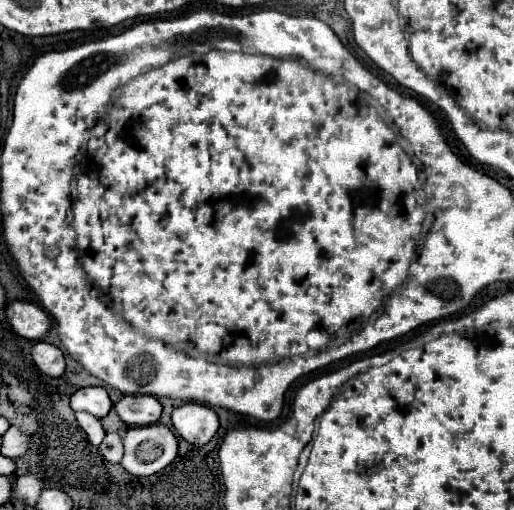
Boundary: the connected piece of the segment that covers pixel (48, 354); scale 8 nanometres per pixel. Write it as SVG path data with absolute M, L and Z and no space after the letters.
M46 342L34 344L32 358L34 358L34 364L40 368L40 372L44 372L46 376L60 378L64 374L64 370L66 370L64 354L52 344L46 344Z

